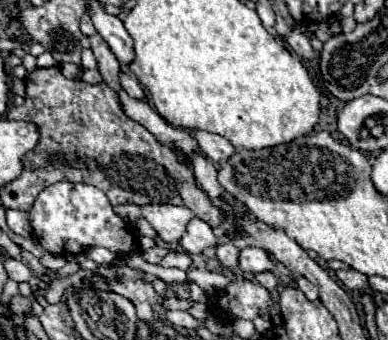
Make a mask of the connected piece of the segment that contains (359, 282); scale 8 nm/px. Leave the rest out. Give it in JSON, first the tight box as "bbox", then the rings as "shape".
{"bbox":[336,268,372,292],"shape":[[[348,268],[348,270],[336,270],[336,278],[342,286],[346,286],[348,290],[358,290],[358,292],[372,292],[370,284],[368,284],[368,276]]]}

